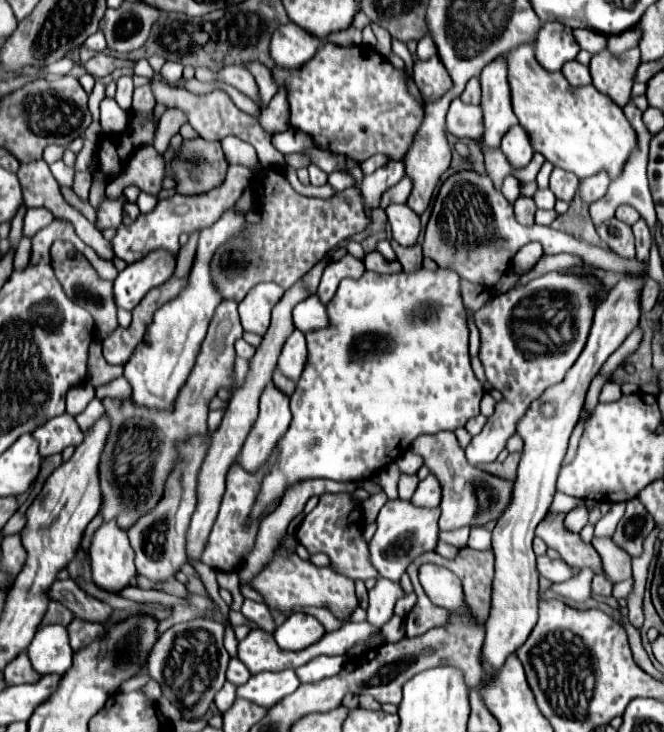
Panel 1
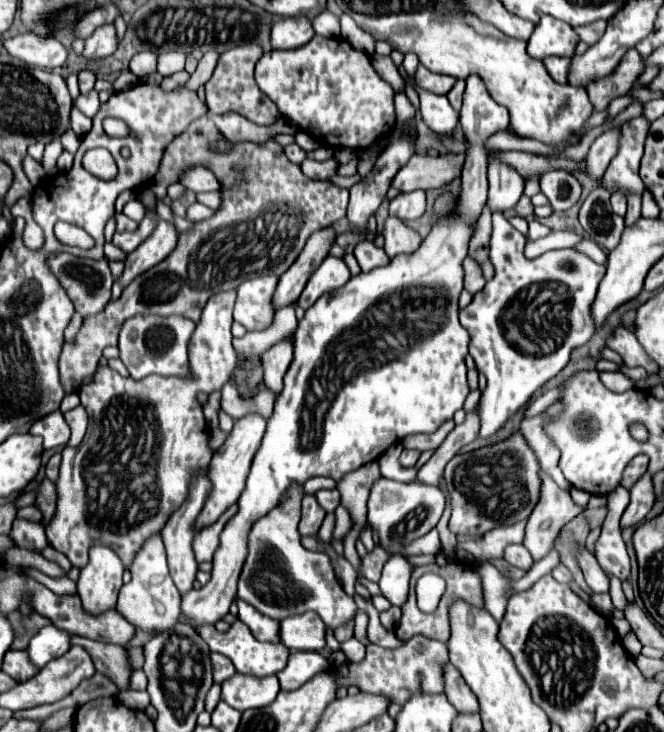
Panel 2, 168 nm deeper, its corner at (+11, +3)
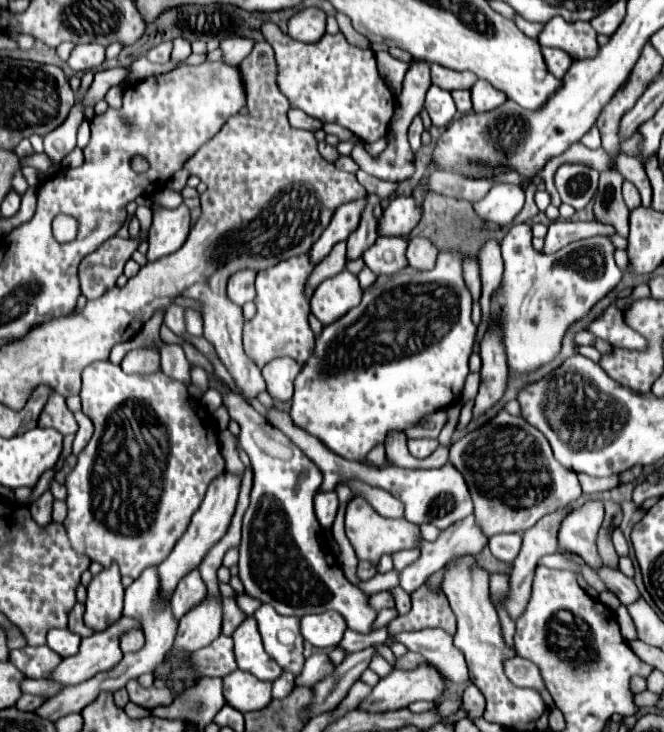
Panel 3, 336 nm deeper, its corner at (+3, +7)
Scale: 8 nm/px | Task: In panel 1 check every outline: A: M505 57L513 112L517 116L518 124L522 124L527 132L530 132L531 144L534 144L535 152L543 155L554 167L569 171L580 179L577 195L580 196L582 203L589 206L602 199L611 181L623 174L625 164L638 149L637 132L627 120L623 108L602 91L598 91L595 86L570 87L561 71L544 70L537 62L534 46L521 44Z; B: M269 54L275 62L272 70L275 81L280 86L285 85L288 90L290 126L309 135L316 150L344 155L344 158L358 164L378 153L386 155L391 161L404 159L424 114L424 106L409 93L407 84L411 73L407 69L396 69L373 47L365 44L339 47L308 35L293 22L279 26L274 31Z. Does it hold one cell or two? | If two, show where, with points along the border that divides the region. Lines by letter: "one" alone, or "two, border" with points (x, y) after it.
A: two, border (580, 179), (603, 172), (611, 180)
B: two, border (324, 42), (313, 56), (301, 66), (292, 69), (275, 66)

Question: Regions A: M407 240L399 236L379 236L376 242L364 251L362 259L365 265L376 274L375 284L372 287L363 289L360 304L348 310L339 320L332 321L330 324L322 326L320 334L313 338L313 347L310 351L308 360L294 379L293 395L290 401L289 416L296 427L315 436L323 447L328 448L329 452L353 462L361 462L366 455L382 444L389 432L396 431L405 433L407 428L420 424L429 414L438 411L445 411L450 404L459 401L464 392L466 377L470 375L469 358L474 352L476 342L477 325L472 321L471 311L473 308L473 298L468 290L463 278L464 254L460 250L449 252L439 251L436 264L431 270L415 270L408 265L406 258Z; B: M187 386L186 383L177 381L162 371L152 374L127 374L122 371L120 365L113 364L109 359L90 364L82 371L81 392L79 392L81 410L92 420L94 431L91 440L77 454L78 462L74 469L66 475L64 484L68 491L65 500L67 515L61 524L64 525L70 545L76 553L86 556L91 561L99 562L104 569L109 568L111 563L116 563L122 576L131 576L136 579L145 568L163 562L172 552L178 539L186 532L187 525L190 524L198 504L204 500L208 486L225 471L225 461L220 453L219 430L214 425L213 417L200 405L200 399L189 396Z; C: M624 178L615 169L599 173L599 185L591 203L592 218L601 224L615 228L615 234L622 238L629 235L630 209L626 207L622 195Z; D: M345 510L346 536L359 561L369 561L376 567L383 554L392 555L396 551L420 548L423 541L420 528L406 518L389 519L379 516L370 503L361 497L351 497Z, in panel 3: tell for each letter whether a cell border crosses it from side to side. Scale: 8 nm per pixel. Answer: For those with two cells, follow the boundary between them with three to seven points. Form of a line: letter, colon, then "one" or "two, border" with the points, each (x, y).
A: two, border (407, 265), (393, 273), (380, 274), (376, 277)
B: one
C: one
D: one

